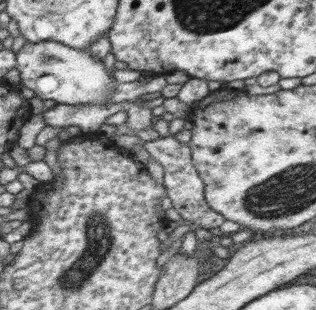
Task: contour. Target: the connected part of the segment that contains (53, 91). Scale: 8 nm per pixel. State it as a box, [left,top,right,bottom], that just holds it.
[16,41,116,105]

